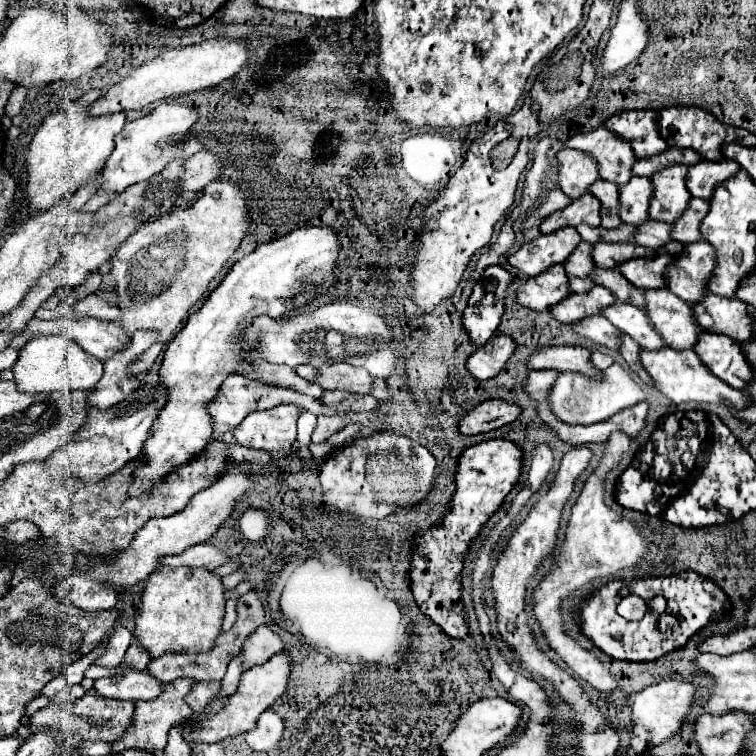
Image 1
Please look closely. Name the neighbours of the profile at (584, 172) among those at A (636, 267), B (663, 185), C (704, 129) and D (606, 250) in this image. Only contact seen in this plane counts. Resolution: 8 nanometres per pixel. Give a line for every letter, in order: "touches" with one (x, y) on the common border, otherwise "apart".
A: apart
B: apart
C: apart
D: apart

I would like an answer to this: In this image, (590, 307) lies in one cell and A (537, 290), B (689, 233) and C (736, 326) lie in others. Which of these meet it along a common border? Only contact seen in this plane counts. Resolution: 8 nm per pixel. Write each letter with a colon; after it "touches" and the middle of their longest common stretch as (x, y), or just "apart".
A: touches (560, 302)
B: apart
C: apart

